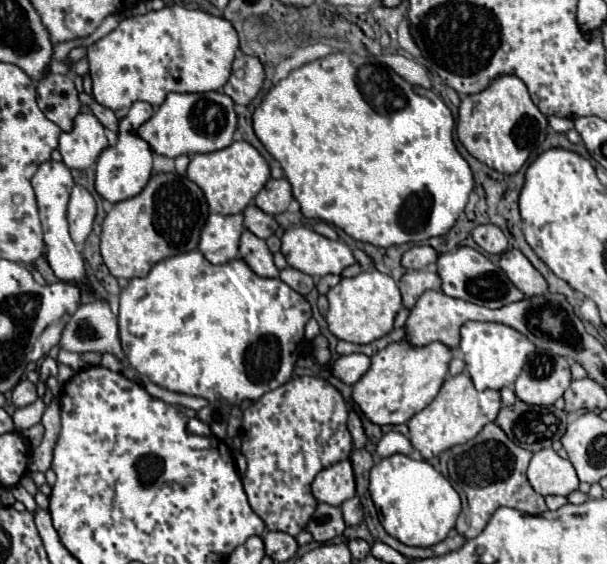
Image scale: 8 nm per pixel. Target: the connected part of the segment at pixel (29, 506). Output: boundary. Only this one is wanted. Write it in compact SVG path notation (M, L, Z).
M20 484L11 487L10 491L14 498L17 501L22 502L25 505L26 510L30 511L30 513L34 514L34 511L38 509L34 497L30 495Z

